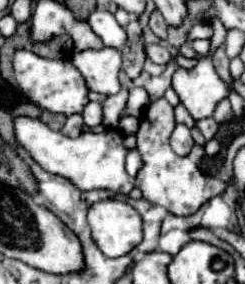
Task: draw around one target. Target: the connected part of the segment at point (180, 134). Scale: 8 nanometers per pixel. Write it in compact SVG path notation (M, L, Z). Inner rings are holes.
M177 124L173 134L171 134L171 148L179 154L179 156L187 156L193 148L193 138L191 138L191 132L185 124Z

